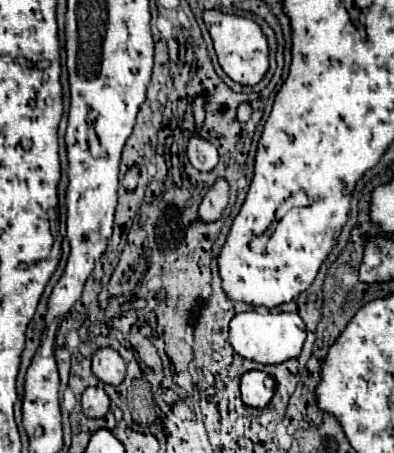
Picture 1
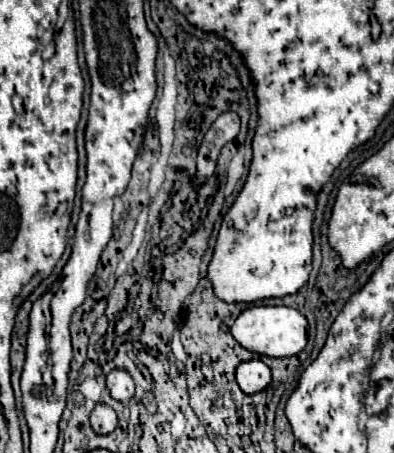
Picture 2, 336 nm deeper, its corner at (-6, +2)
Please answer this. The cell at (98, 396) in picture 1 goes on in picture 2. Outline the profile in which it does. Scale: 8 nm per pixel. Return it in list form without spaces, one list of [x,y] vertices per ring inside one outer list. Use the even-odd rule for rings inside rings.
[[[97,404],[91,412],[91,428],[97,434],[111,434],[117,426],[117,414],[107,404]]]

